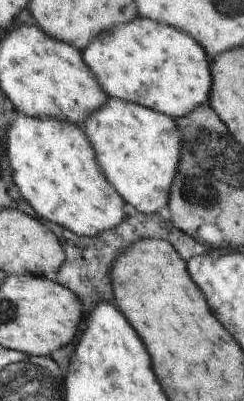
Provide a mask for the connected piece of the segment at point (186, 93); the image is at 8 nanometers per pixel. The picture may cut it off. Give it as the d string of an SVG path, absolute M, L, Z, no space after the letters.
M136 18L106 33L100 33L96 40L90 41L88 48L81 51L88 69L93 70L101 87L109 97L143 107L156 109L170 118L177 119L190 114L198 104L208 102L212 90L212 76L208 68L208 56L198 42L189 34L173 26L152 19Z

